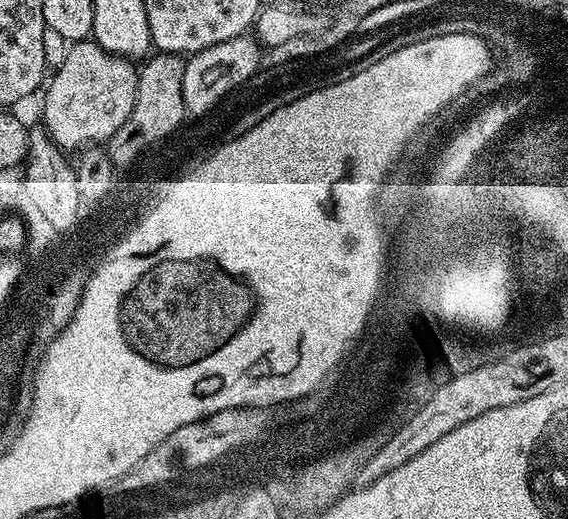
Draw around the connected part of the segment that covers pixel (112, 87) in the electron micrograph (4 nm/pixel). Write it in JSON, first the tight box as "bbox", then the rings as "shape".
{"bbox":[44,40,138,152],"shape":[[[92,40],[72,43],[53,80],[46,85],[44,129],[67,152],[109,141],[130,118],[138,90],[138,69],[122,55],[108,53]]]}

